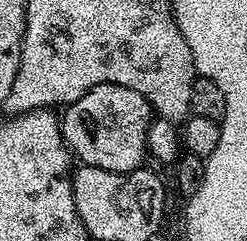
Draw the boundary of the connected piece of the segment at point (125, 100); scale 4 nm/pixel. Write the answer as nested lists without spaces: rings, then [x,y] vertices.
[[[99,84],[63,109],[60,128],[77,161],[111,172],[133,172],[145,163],[146,134],[153,119],[152,104],[138,90]]]

